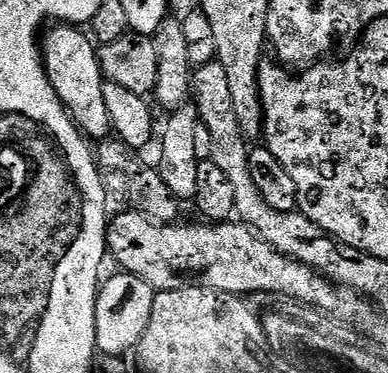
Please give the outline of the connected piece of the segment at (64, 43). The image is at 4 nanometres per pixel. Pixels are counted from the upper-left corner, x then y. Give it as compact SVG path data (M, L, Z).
M56 26L52 33L42 40L42 55L48 77L63 102L64 109L72 115L76 127L92 142L104 142L113 135L110 110L106 108L104 85L106 83L100 69L98 48L87 35L83 36L76 26Z

